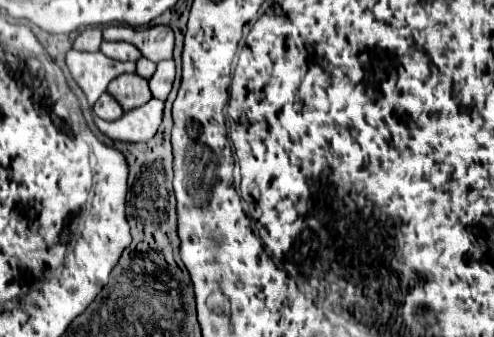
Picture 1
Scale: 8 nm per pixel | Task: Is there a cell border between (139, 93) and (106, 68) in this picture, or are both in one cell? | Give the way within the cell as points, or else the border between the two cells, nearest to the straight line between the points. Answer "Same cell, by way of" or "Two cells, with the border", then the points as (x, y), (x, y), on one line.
Two cells, with the border (107, 92), (108, 85), (110, 84), (110, 81), (112, 81), (112, 79), (115, 79), (116, 77), (123, 75), (124, 73), (136, 72)

